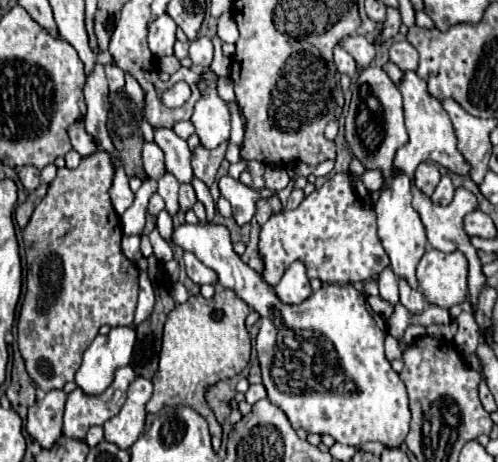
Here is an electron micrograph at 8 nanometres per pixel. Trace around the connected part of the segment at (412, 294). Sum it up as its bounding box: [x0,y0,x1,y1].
[400,281,426,315]

